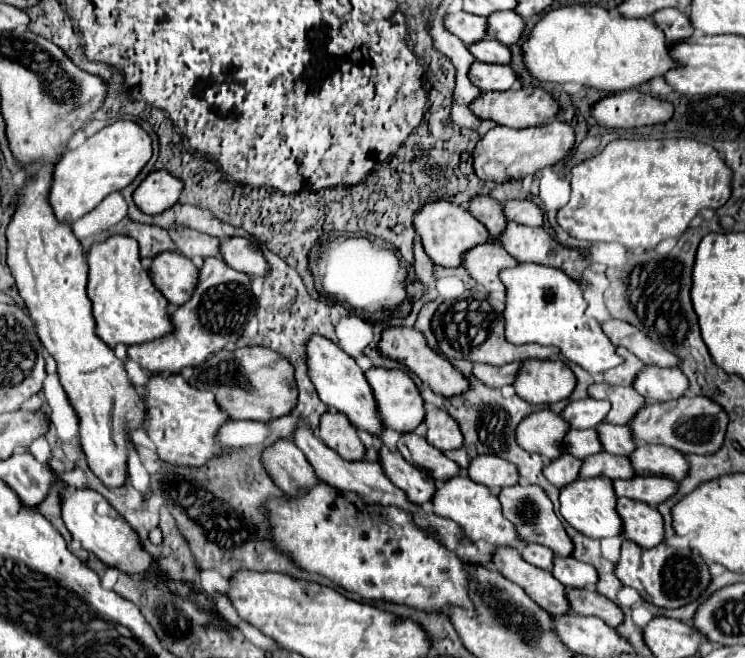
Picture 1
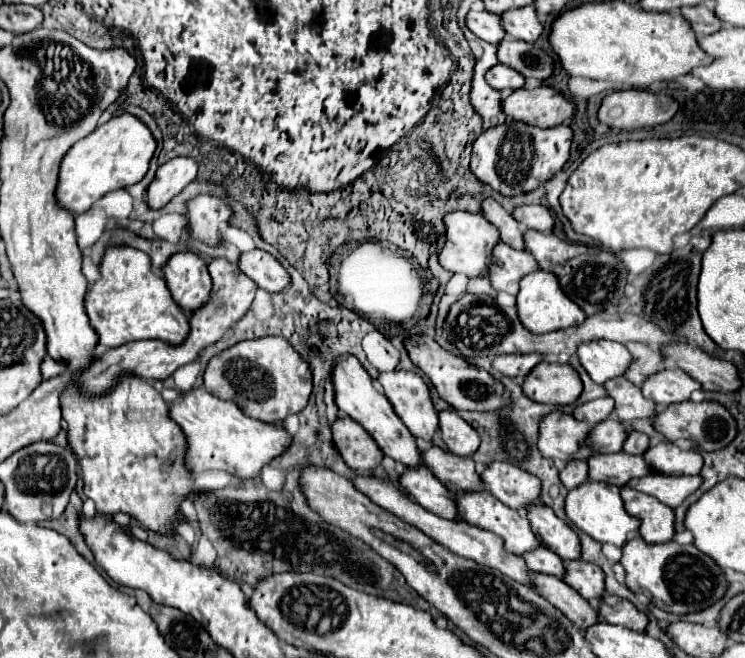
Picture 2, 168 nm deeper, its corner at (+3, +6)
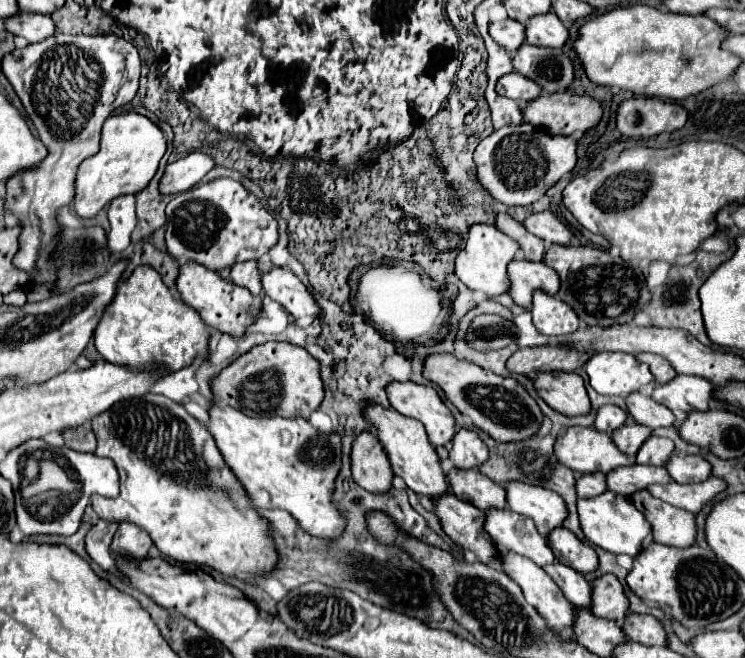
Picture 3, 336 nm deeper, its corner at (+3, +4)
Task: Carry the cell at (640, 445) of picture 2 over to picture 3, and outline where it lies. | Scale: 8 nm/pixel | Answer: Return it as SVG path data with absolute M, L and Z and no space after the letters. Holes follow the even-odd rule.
M652 434L650 440L646 440L646 444L638 450L636 462L638 462L638 464L664 466L672 452L674 452L674 442L672 442L672 440L668 440L668 438L658 438L658 436Z

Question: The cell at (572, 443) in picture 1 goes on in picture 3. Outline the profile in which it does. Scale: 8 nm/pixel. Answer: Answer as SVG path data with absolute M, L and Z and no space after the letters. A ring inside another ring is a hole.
M634 424L634 426L622 426L622 428L616 428L612 432L612 440L614 444L618 446L620 452L628 454L628 456L634 456L638 452L638 448L644 444L644 440L652 434L650 428L646 426L640 426L640 424Z

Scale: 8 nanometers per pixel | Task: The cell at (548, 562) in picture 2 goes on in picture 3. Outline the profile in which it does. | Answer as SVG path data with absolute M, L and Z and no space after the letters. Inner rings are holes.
M560 562L554 564L546 564L544 572L556 580L558 588L564 592L564 596L576 604L576 606L584 606L590 608L590 594L592 594L592 586L590 582L576 570L572 570L570 566L564 566Z

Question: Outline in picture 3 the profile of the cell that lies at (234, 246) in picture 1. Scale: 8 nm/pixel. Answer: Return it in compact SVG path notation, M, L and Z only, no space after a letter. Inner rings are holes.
M274 266L272 270L260 274L260 282L264 292L276 302L280 302L296 320L302 316L320 316L320 308L314 302L312 294L290 270Z

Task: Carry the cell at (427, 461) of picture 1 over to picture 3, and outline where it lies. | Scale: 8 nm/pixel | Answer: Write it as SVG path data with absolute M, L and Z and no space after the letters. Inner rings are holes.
M452 468L448 472L452 494L472 506L486 510L490 506L504 508L506 506L506 492L500 484L494 484L488 476L482 476L480 470L460 470Z

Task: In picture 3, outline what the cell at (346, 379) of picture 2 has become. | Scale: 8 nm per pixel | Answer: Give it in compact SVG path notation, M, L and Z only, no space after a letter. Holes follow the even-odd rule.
M374 402L364 404L362 416L378 432L378 440L380 440L380 444L384 446L384 450L388 454L388 460L392 464L394 474L402 476L410 490L414 490L418 494L424 494L426 498L436 498L436 496L448 492L446 472L440 468L438 454L436 454L434 446L428 442L424 426L418 420L406 418L400 412L394 412L394 408L384 408L384 406L374 404Z

